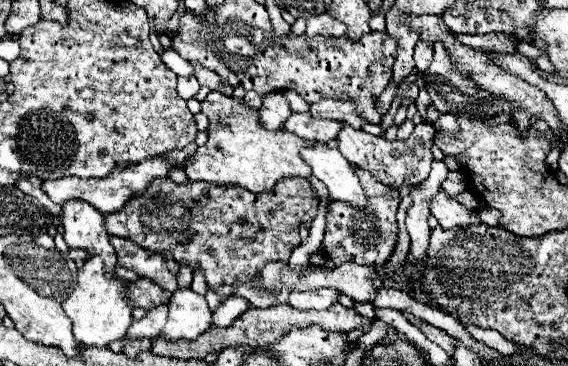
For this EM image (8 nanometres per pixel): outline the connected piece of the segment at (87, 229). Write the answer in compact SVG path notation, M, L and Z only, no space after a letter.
M68 201L64 203L62 227L68 247L88 249L92 255L100 255L108 275L114 273L116 251L108 241L110 235L104 227L104 213L96 211L90 203Z

